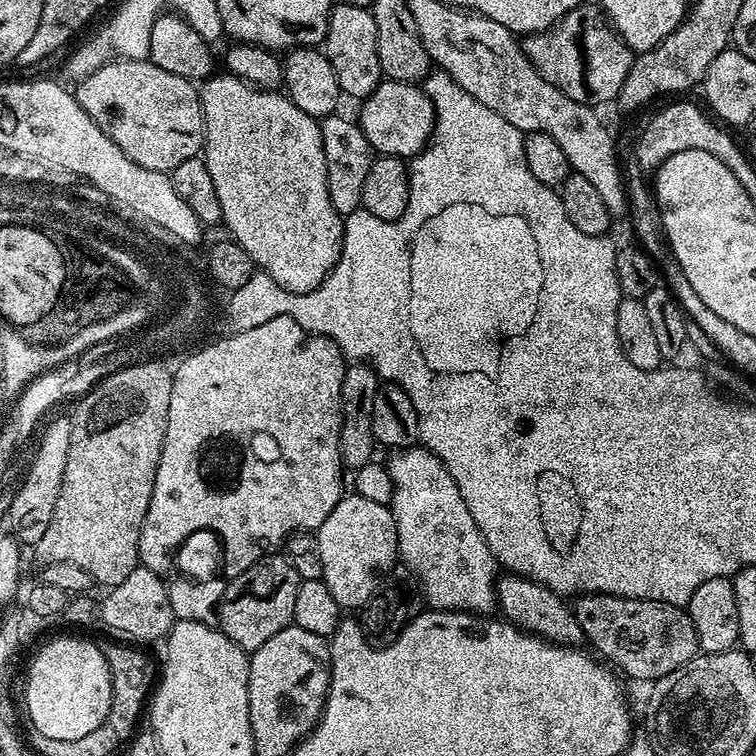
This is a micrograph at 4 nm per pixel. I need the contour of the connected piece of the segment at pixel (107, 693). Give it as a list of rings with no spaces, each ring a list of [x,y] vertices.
[[[64,636],[61,640],[52,640],[36,657],[32,660],[32,665],[28,668],[28,681],[24,684],[24,700],[28,703],[28,716],[32,719],[32,728],[35,731],[46,734],[46,738],[62,738],[63,740],[73,740],[74,738],[82,738],[86,734],[90,734],[90,730],[98,730],[100,724],[105,723],[110,710],[110,698],[112,697],[112,679],[110,678],[110,666],[104,657],[104,649],[98,643],[91,644],[88,640],[79,640],[76,636]]]

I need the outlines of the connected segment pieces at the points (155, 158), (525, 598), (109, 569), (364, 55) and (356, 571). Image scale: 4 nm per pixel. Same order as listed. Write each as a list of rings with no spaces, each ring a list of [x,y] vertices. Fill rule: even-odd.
[[[115,59],[103,64],[94,74],[75,85],[76,101],[94,118],[94,122],[110,137],[138,166],[146,166],[146,170],[167,172],[174,170],[186,162],[186,158],[200,156],[204,146],[204,108],[200,105],[200,93],[197,85],[186,77],[167,73],[162,67],[146,60]]]
[[[515,574],[501,575],[496,582],[496,603],[499,611],[504,611],[501,612],[503,619],[533,636],[551,640],[553,644],[580,646],[585,643],[582,626],[578,626],[578,618],[569,601],[537,580]]]
[[[141,362],[105,377],[79,397],[83,408],[76,417],[76,429],[71,433],[66,474],[62,490],[58,490],[58,502],[54,502],[54,516],[50,518],[46,534],[42,534],[32,548],[39,565],[74,562],[74,566],[82,566],[97,585],[103,586],[121,584],[130,578],[140,564],[138,542],[154,494],[154,478],[158,474],[170,414],[171,389],[172,372],[163,363]]]
[[[337,3],[330,14],[322,51],[328,57],[330,66],[334,66],[334,78],[338,78],[338,86],[345,97],[369,96],[380,85],[382,73],[378,62],[378,30],[369,9]]]
[[[345,494],[314,535],[318,554],[322,554],[323,582],[341,609],[363,609],[375,597],[377,586],[397,567],[398,534],[389,505]]]

